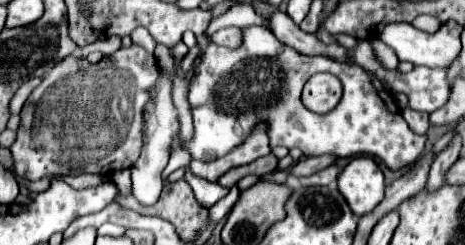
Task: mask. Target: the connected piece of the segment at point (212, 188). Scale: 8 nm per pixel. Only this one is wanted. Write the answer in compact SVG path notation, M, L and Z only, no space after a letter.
M189 167L185 169L185 179L187 179L187 183L193 187L193 191L195 191L195 199L203 205L203 207L213 207L219 199L223 199L227 193L229 193L229 189L227 187L221 187L219 183L209 183L209 181L205 181L203 177L193 177L193 173L189 173Z

